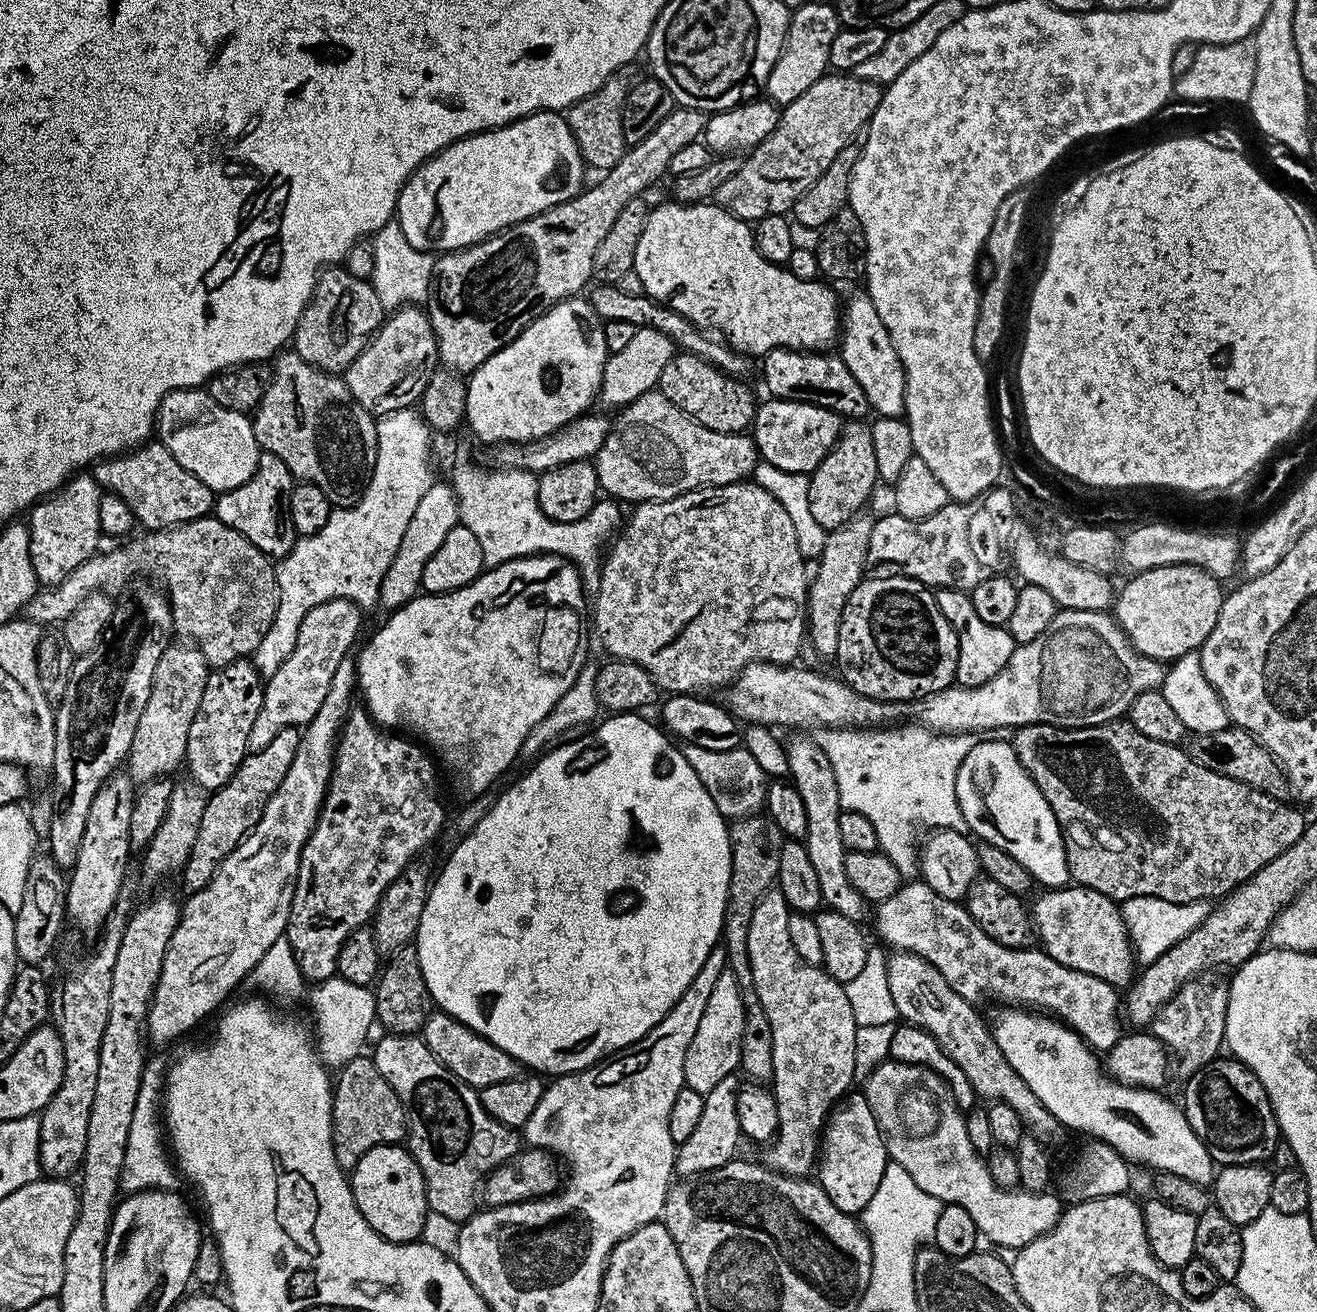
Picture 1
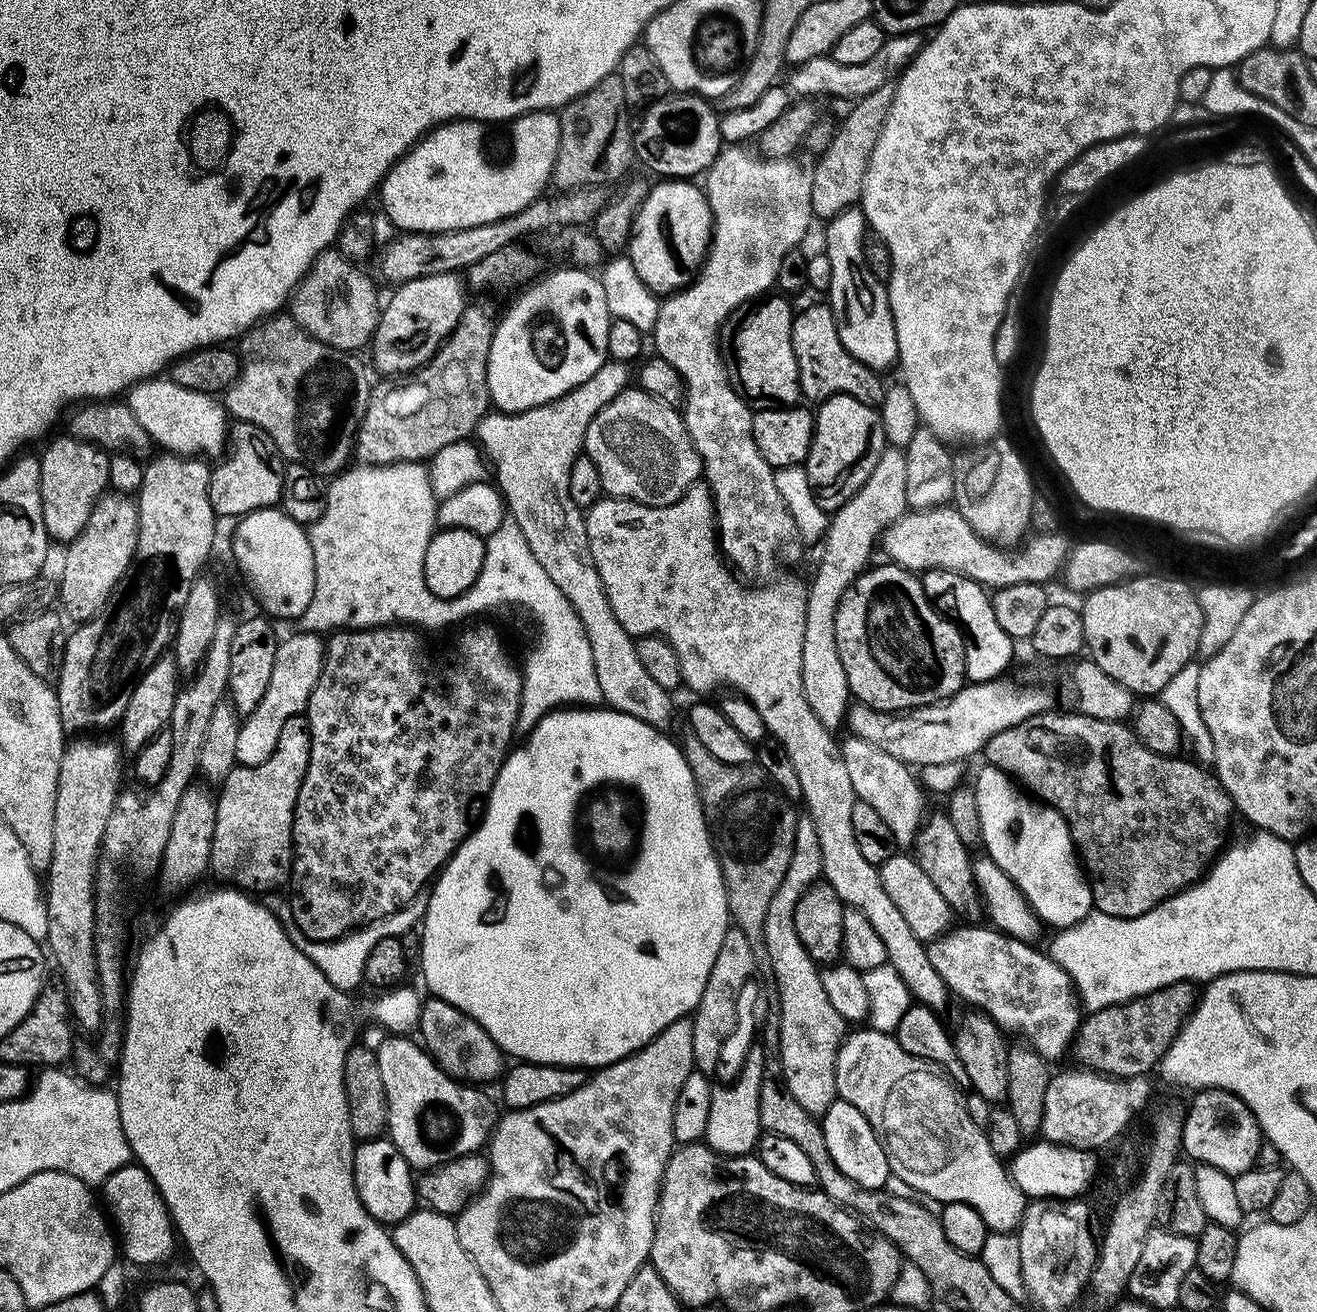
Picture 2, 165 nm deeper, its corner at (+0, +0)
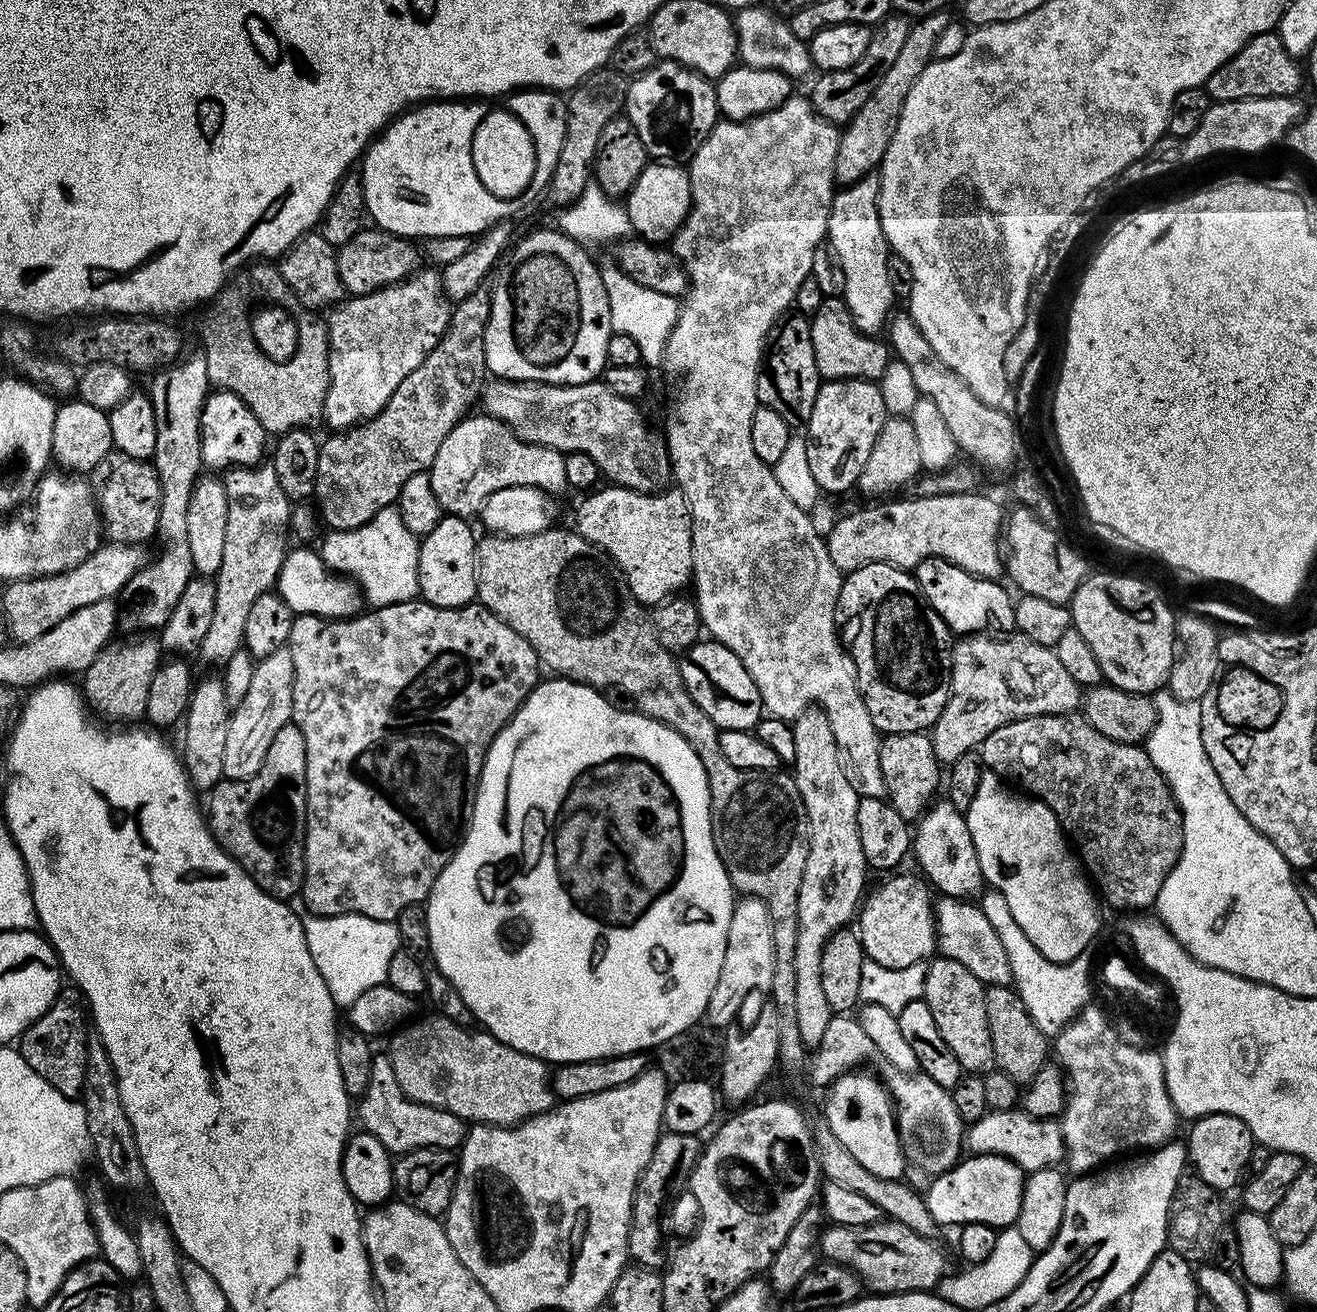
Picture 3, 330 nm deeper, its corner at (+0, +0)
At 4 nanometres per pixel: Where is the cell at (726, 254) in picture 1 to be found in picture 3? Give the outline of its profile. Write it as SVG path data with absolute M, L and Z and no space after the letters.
M649 162L642 174L638 174L638 182L634 182L626 197L626 211L632 232L639 239L659 246L671 241L684 225L691 208L692 191L688 170L676 162Z

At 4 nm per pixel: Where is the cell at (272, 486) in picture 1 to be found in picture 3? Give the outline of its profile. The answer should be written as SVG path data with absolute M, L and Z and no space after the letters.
M216 390L205 400L200 415L200 445L202 446L202 464L205 469L220 474L234 468L255 468L265 459L264 443L267 440L270 440L270 436L264 431L262 422L258 422L258 418L250 414L250 408L233 392Z

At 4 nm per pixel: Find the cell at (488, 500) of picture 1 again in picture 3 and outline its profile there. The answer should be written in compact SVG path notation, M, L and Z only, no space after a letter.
M396 506L379 510L374 518L357 529L329 531L324 541L318 544L320 559L325 568L360 585L360 591L372 606L397 604L417 599L419 537L402 522L400 509Z

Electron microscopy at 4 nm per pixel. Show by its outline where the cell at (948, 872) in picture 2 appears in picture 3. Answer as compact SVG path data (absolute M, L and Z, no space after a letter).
M889 732L880 742L880 769L888 803L909 822L919 821L942 788L942 765L934 754L931 735L923 732Z

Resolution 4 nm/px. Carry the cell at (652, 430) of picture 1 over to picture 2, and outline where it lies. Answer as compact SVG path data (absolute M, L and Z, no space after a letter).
M629 386L625 388L624 392L615 396L614 399L605 406L605 408L598 410L598 414L590 422L590 426L584 435L583 455L588 456L590 462L594 462L594 466L598 466L598 478L602 478L604 492L607 493L609 497L619 498L622 500L633 500L639 504L654 506L655 508L661 508L667 504L678 502L678 498L682 498L682 494L686 494L686 490L690 490L690 486L701 479L704 470L704 464L700 461L698 450L694 446L694 442L690 438L690 434L684 425L683 415L681 415L673 405L662 402L658 398L654 398L654 394L645 392L644 389L639 386Z

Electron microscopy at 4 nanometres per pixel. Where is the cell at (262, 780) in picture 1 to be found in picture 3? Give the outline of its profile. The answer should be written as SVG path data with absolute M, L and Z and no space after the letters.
M289 723L282 726L282 730L278 730L278 734L274 734L274 742L270 742L270 750L266 750L266 758L264 765L250 778L245 780L219 780L217 784L207 793L208 808L206 804L206 819L208 827L212 829L212 836L220 843L228 855L232 856L246 870L246 874L250 874L250 878L254 878L254 882L264 892L275 896L277 900L285 902L291 901L291 896L301 891L304 887L304 827L306 826L306 738L302 738L302 730L298 730L298 726Z

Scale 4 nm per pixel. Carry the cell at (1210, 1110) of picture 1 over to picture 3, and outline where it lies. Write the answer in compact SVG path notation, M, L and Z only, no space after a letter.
M1215 1112L1209 1116L1202 1116L1193 1119L1191 1124L1192 1129L1188 1132L1188 1140L1186 1139L1191 1171L1200 1176L1202 1182L1206 1182L1206 1186L1216 1189L1221 1194L1227 1193L1227 1188L1241 1183L1245 1175L1244 1167L1252 1160L1254 1141L1248 1124L1229 1112Z

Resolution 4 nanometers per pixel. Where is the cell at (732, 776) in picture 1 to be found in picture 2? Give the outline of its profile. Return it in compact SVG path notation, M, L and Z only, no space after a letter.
M605 359L604 365L590 374L586 382L549 404L525 412L489 411L476 423L474 440L491 467L492 464L496 467L494 483L506 501L510 520L521 528L534 557L573 604L584 623L603 703L611 711L638 718L652 728L668 730L672 724L673 693L650 678L646 666L642 666L638 658L636 640L614 616L610 598L606 598L602 578L590 554L585 509L579 508L574 498L570 498L570 470L583 453L586 430L598 410L629 387L628 368L623 360Z

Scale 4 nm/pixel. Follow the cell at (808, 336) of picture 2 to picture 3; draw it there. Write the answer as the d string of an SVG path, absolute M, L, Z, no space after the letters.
M826 296L818 310L810 316L810 342L814 342L814 362L818 365L821 381L871 380L878 382L886 374L890 348L883 339L868 336L858 326L839 296Z

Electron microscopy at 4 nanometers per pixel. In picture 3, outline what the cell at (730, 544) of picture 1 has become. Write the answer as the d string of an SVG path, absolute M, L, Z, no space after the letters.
M619 486L607 487L601 487L581 499L585 500L576 512L575 531L580 533L583 540L589 540L608 555L640 604L655 606L669 596L683 593L684 587L687 584L689 587L692 580L692 519L680 489L672 486L663 492L635 492Z

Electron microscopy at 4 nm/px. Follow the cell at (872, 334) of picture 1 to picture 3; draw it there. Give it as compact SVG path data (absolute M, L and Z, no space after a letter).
M876 174L841 187L832 198L826 237L832 253L846 274L846 290L842 298L854 318L854 326L858 326L858 330L868 336L883 333L894 312L890 274L886 274L890 249L887 238L882 234L882 222L878 214L879 189L880 177Z

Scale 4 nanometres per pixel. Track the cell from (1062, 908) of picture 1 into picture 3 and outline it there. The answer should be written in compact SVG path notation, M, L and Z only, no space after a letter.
M946 798L937 799L920 817L914 828L912 852L914 860L916 856L921 870L924 871L923 879L937 893L952 896L955 900L963 900L976 898L980 887L985 887L986 881L982 866L978 862L967 815L959 812Z

